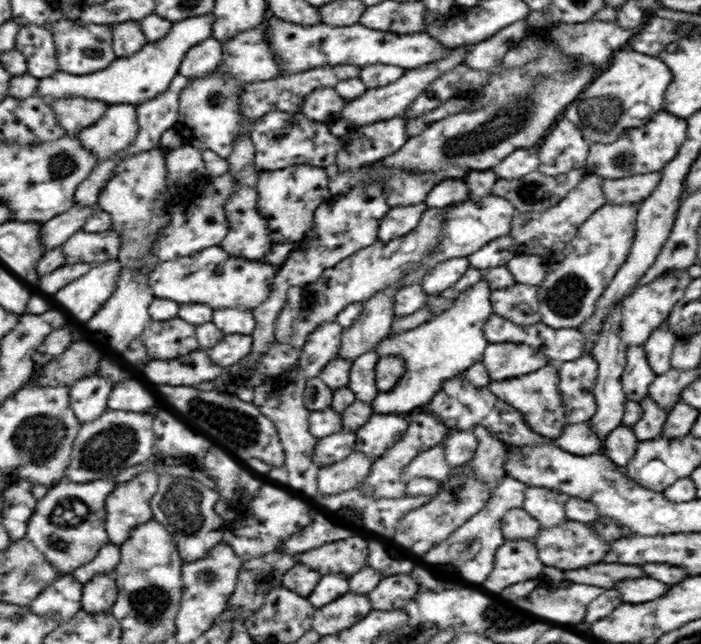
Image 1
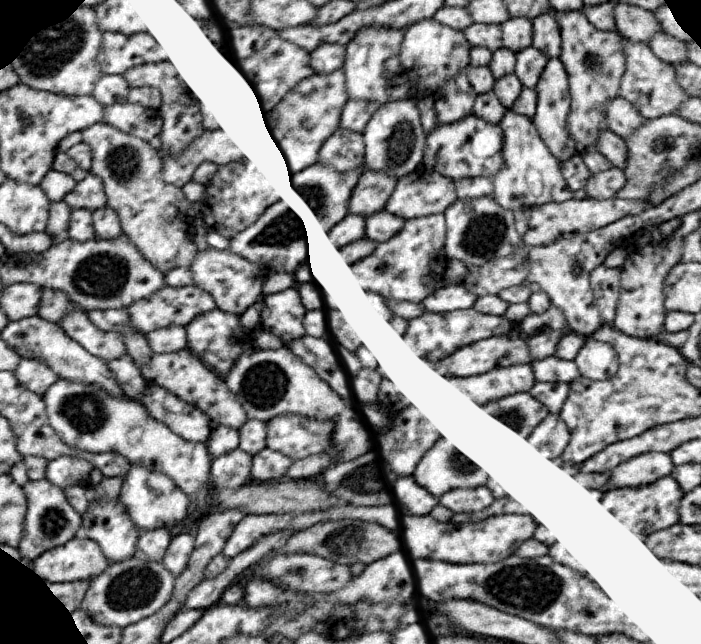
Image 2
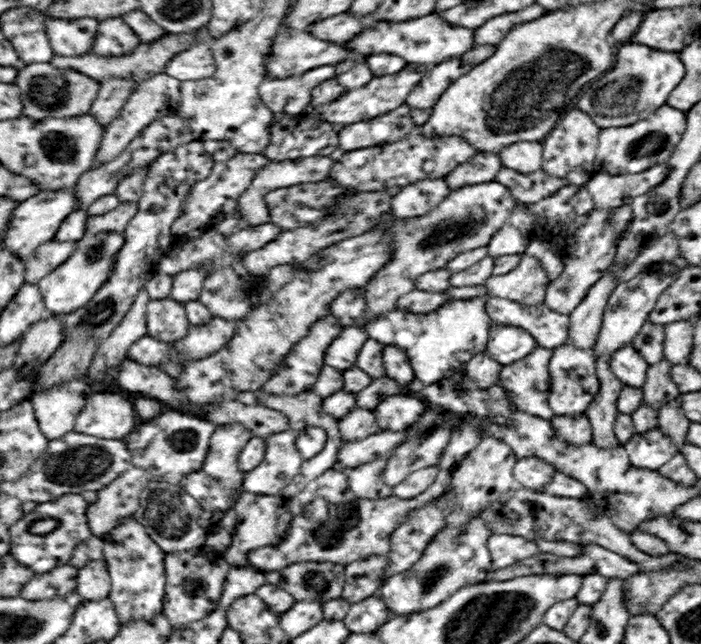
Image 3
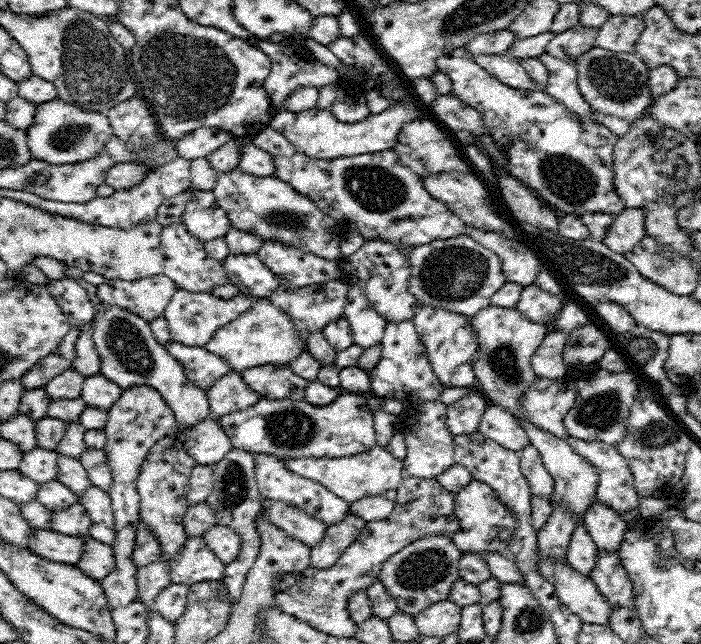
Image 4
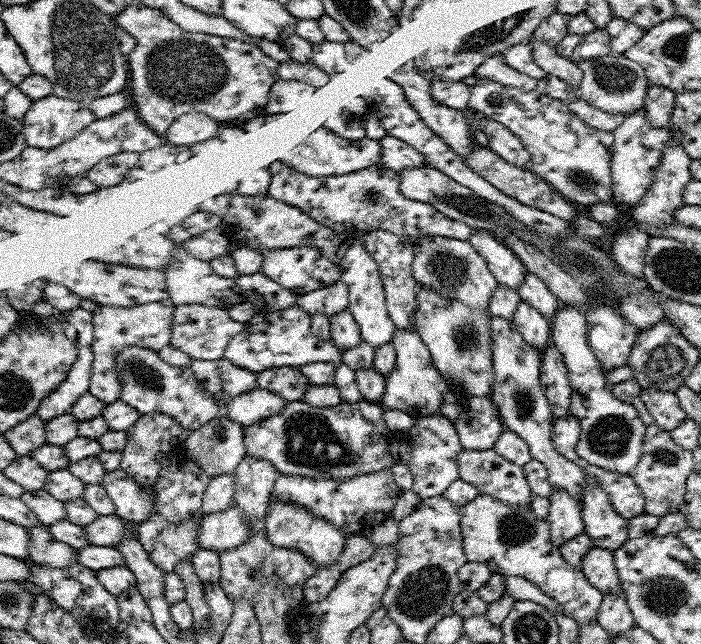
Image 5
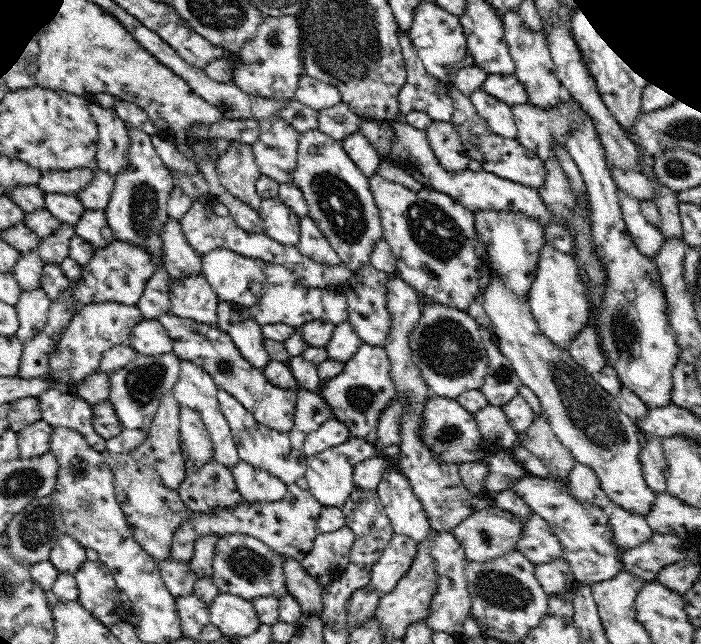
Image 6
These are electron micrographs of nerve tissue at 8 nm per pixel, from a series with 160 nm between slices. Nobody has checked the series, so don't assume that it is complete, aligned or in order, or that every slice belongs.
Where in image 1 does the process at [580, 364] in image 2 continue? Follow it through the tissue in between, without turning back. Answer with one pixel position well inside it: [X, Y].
[520, 163]

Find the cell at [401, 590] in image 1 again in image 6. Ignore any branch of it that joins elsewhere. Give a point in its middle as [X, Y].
[180, 580]

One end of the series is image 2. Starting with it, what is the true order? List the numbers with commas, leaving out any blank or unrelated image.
2, 5, 4, 6, 3, 1

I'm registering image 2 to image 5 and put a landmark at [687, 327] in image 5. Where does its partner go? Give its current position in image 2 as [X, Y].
[105, 544]

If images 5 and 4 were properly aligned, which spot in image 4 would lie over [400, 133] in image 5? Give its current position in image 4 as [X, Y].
[405, 111]

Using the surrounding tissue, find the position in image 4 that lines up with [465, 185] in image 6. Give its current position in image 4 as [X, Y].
[379, 133]

